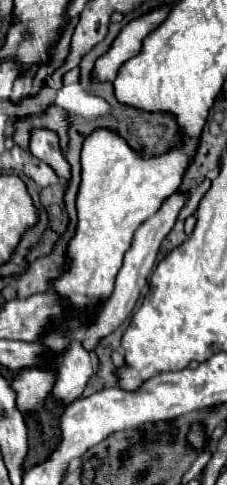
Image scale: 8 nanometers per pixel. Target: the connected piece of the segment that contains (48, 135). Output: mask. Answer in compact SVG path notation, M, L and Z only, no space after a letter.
M35 130L31 136L31 154L51 166L59 178L71 180L71 166L59 148L59 138L55 132Z

